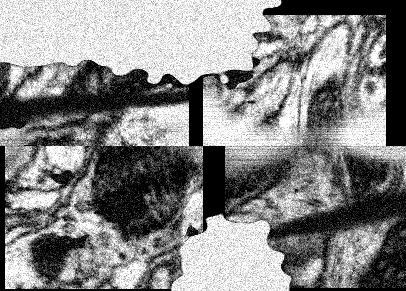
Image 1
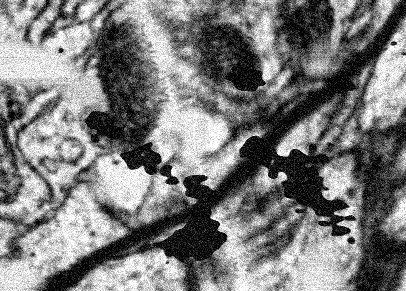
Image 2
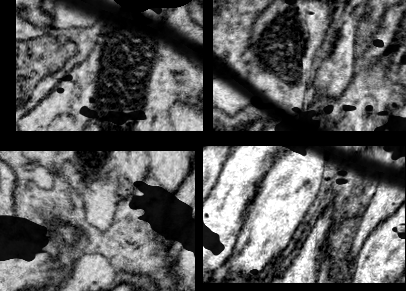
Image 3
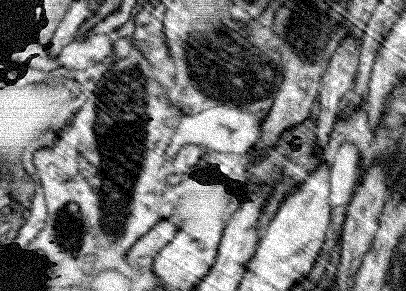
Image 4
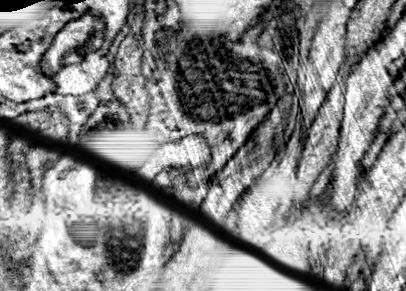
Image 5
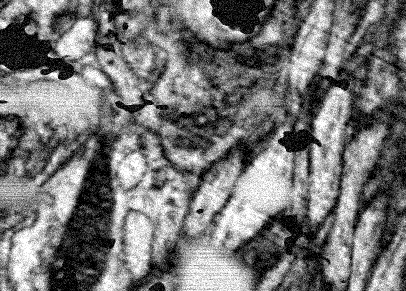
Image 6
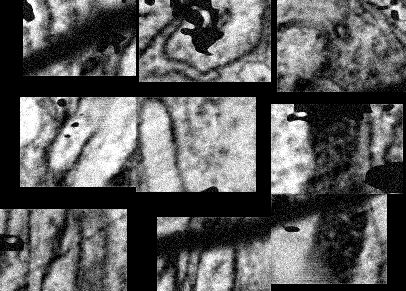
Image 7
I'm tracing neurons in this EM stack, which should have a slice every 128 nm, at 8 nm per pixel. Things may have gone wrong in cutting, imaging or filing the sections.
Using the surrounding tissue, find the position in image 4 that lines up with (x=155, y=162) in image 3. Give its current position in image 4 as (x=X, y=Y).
(x=181, y=166)

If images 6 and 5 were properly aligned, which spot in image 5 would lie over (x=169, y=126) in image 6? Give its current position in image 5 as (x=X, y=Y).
(x=167, y=159)

